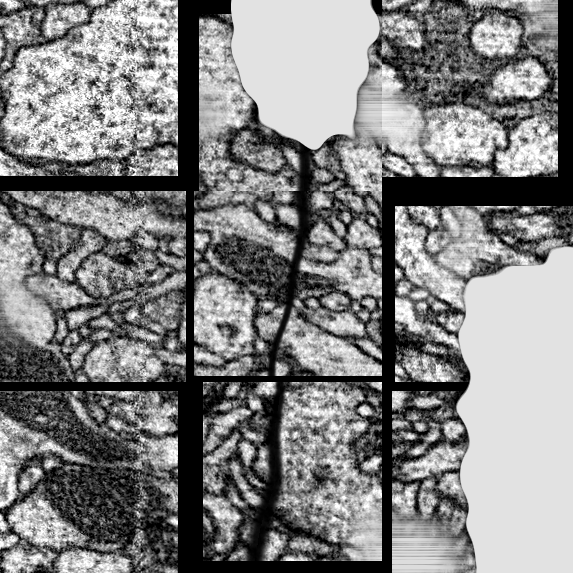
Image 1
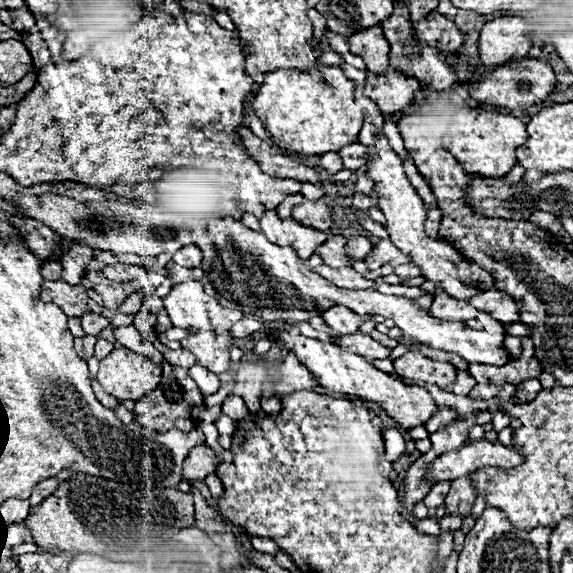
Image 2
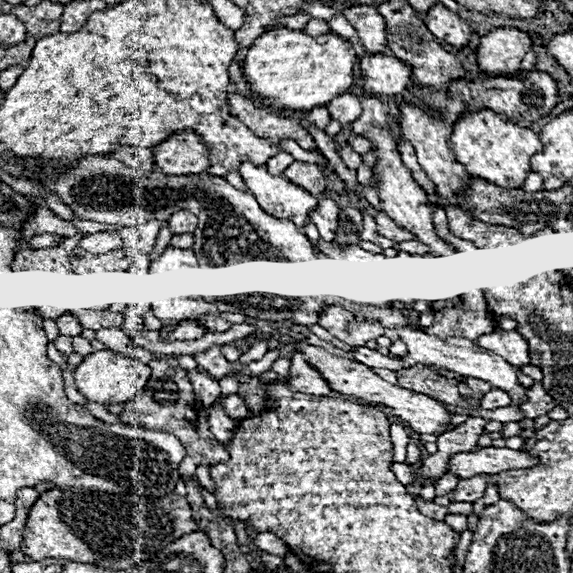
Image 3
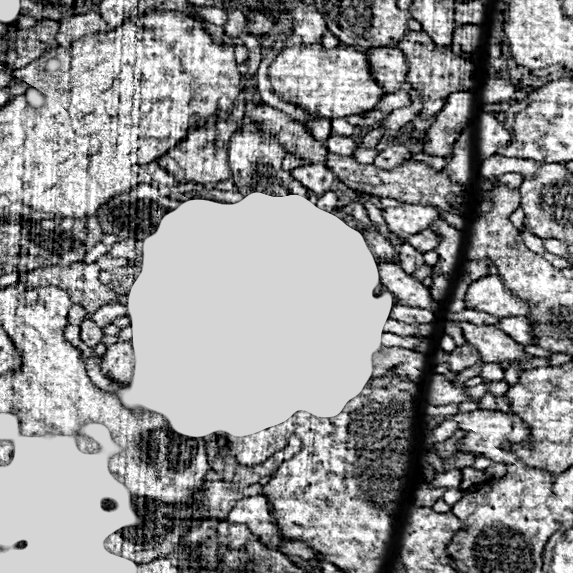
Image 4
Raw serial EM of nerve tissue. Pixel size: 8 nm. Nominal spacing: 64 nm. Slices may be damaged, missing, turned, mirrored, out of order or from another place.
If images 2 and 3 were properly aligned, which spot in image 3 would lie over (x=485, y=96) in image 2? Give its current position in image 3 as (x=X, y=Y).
(x=492, y=102)

